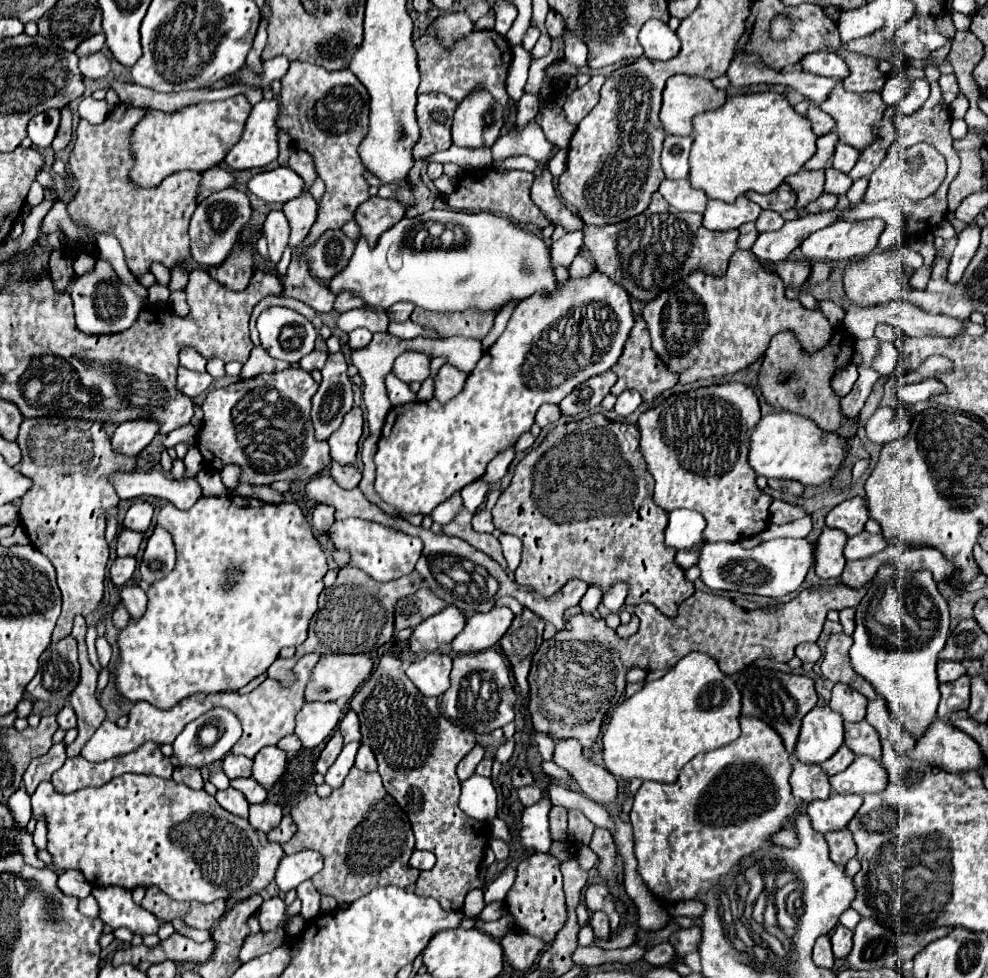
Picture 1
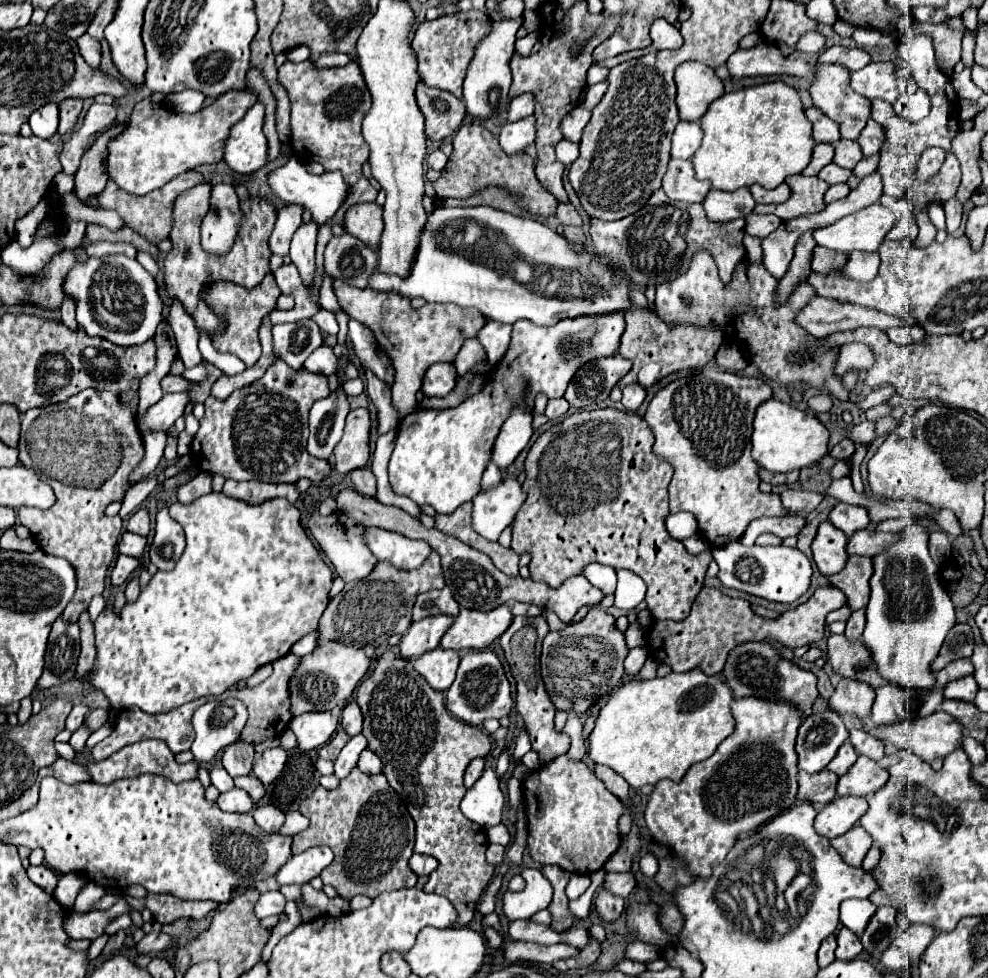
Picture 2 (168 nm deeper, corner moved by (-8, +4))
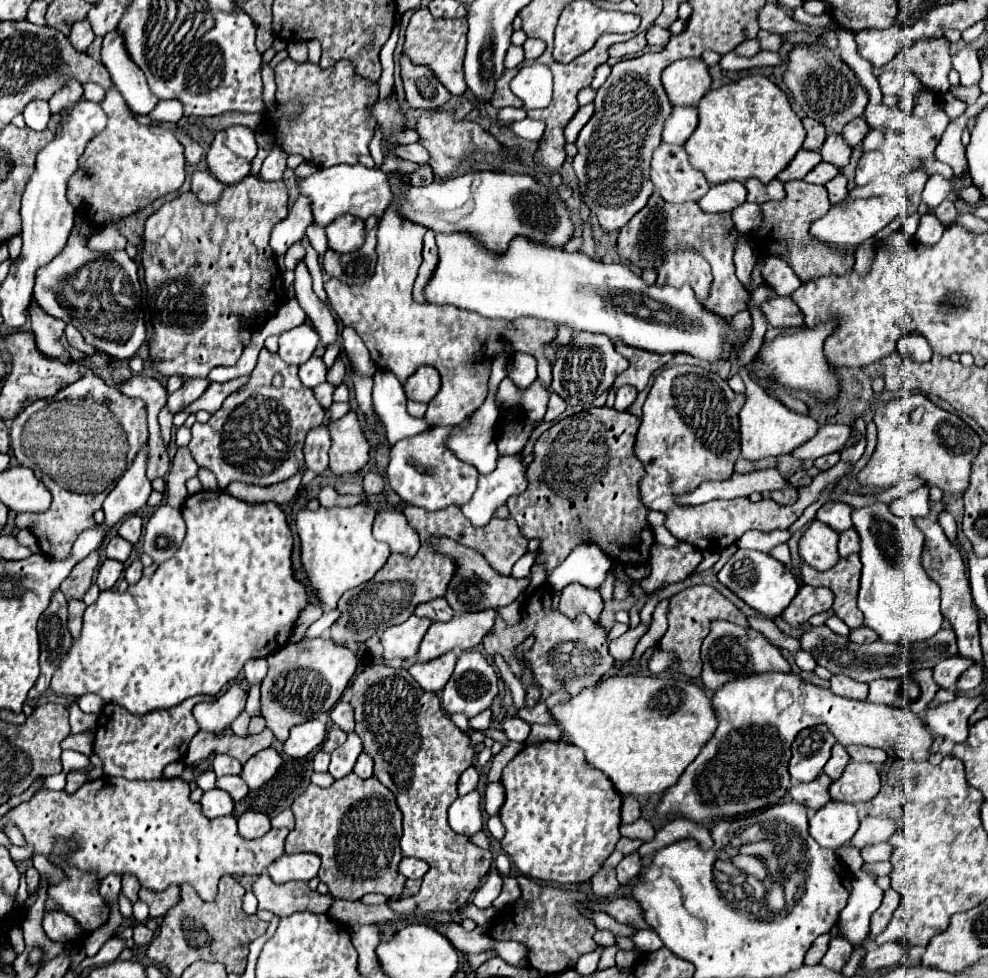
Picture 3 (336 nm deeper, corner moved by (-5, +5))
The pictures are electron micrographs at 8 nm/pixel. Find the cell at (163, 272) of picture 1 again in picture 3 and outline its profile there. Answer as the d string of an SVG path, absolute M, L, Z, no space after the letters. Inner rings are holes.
M30 303L28 311L32 317L32 335L36 339L38 351L42 351L42 355L48 355L48 359L60 359L62 363L70 363L70 353L60 343L66 327L64 321L50 317L36 303Z

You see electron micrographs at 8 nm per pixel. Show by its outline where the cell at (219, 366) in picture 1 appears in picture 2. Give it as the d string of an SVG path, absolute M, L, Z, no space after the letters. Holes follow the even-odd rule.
M199 364L199 366L195 366L195 368L189 368L189 370L185 370L183 372L183 376L187 378L187 380L195 380L195 382L201 382L201 380L205 380L207 378L207 364Z

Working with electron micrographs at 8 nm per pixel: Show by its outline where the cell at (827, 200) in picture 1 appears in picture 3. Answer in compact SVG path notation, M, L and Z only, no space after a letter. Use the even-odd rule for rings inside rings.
M836 175L836 179L832 179L830 183L826 183L826 189L830 193L830 203L840 203L846 199L848 189L846 189L846 175Z

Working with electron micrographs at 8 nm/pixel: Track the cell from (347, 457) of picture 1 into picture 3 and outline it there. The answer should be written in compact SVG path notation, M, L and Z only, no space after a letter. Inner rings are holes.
M348 413L338 421L330 423L332 447L330 447L330 469L336 475L356 473L368 463L370 445L356 419L356 413Z

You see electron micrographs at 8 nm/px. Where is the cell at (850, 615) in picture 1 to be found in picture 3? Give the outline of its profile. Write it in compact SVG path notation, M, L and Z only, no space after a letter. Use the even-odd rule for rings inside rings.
M868 627L854 629L854 631L850 633L850 641L852 641L852 643L858 643L858 645L864 645L864 643L874 643L876 639L878 639L878 635L876 635L872 629L868 629Z

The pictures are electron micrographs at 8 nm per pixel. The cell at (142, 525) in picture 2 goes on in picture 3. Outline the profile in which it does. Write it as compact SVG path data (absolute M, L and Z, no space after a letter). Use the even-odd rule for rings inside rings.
M132 515L128 517L120 527L118 527L118 535L130 543L136 543L140 539L140 533L142 533L142 519Z

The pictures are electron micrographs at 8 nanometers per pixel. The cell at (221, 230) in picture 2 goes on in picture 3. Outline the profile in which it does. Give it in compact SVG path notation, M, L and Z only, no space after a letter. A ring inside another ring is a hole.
M194 171L190 191L192 191L202 203L214 203L214 201L220 197L222 189L224 189L224 187L222 187L208 171Z

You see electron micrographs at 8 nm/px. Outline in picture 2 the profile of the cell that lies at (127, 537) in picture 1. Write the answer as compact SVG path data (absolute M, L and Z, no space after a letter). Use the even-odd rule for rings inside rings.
M125 532L125 534L121 536L121 542L117 544L117 550L119 550L121 554L133 556L133 558L141 558L145 544L147 544L147 538L145 538L145 536L135 536L135 534L131 534L131 532Z

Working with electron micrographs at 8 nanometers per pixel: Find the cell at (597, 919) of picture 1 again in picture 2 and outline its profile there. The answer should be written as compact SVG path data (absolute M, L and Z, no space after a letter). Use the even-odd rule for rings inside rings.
M599 890L595 896L595 910L603 922L615 922L623 912L623 898L613 896L607 890Z

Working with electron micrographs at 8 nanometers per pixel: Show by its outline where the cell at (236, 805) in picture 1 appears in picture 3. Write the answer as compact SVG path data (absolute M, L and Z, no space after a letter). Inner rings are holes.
M220 789L204 791L202 799L200 799L200 805L202 805L202 815L206 815L208 819L230 815L232 809L234 809L232 797L226 791L220 791Z

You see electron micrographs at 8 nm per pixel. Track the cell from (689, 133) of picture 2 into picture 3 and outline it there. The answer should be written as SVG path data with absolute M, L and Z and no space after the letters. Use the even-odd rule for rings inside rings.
M672 107L672 115L668 115L668 123L664 123L662 141L684 145L684 141L694 133L696 125L698 125L696 107Z

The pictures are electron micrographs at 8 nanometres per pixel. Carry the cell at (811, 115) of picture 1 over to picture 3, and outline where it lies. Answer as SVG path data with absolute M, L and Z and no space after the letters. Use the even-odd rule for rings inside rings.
M804 117L802 119L802 125L806 129L806 141L802 145L802 149L808 149L808 151L818 151L826 139L826 129L824 125L820 125L816 119L810 119L810 117Z

